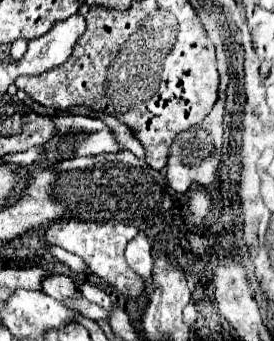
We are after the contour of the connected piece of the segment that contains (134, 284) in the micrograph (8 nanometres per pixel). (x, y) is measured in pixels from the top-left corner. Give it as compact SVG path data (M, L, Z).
M62 218L46 230L44 238L52 246L60 246L60 248L84 258L84 262L90 266L90 270L94 274L102 276L102 280L106 280L116 290L120 290L122 294L126 294L134 300L140 294L140 290L144 290L144 280L138 274L134 274L134 270L128 266L128 262L124 258L124 250L126 250L126 244L136 234L138 234L138 228L128 226L128 224L112 224L112 222L96 224L96 222L78 222L72 218Z

